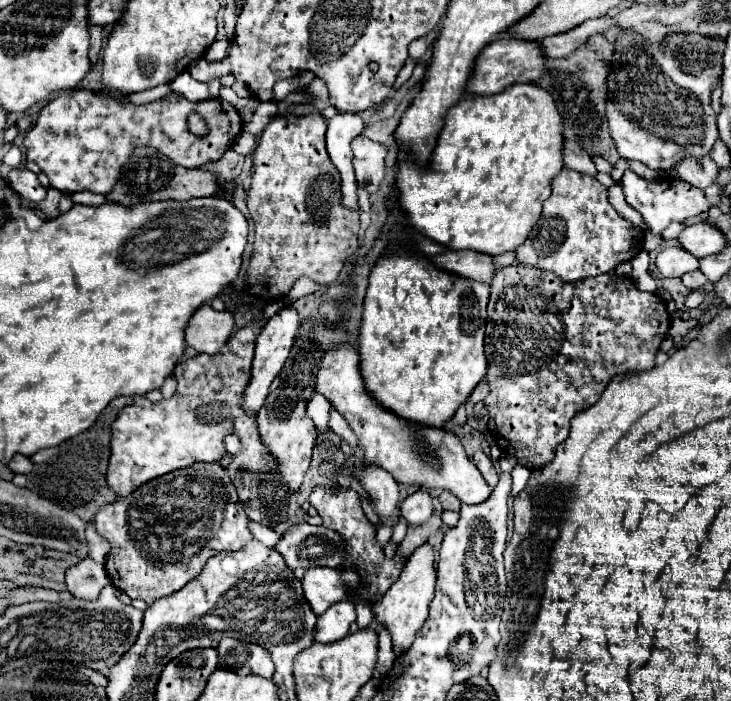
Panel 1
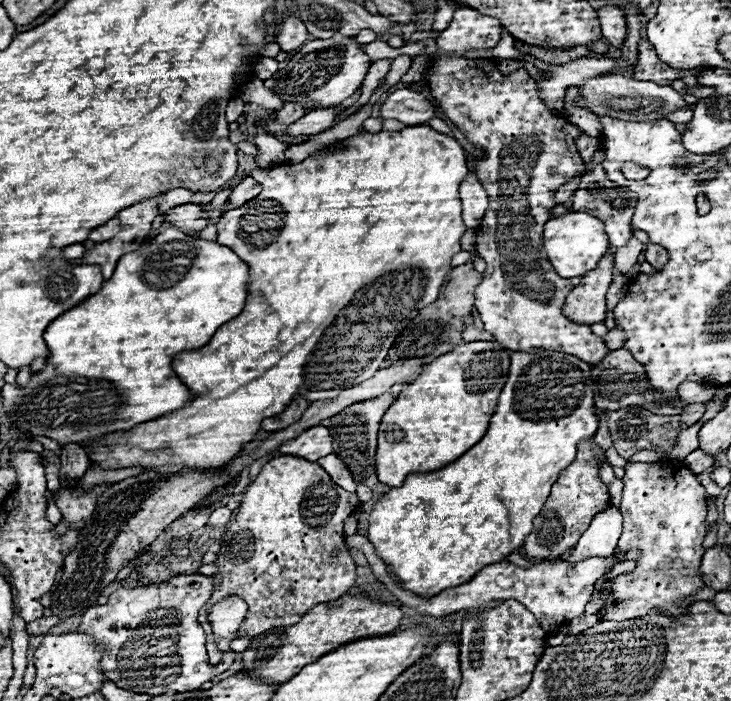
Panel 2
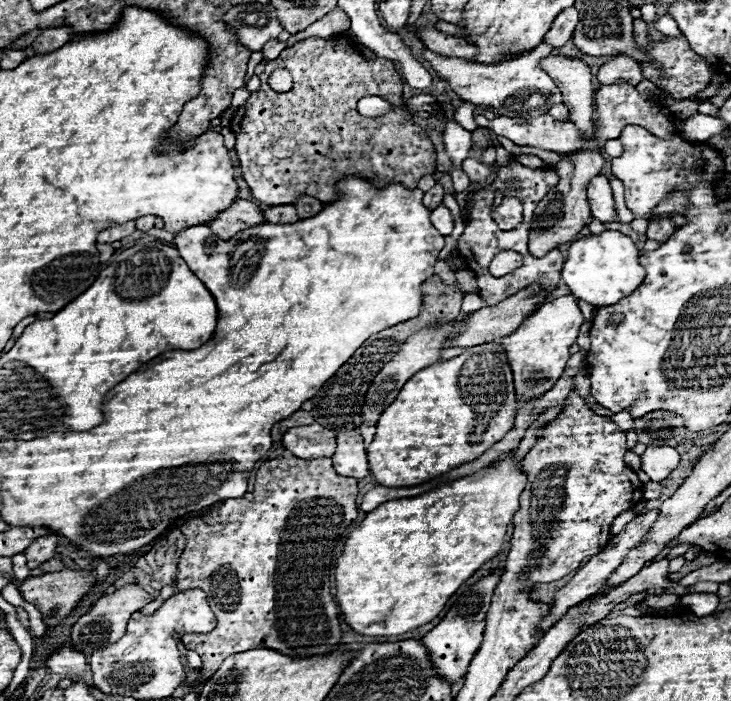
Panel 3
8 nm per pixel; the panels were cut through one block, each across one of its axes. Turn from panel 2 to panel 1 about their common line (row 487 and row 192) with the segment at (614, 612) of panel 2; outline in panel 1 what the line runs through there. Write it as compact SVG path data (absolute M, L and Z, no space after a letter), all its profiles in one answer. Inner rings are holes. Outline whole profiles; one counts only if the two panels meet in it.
M626 170L622 180L620 180L620 186L624 188L626 202L642 214L644 222L648 224L648 230L652 234L658 234L658 236L666 230L666 226L670 222L686 222L688 218L710 208L708 200L704 198L704 192L700 188L694 188L688 182L674 180L674 178L662 178L658 182L648 182L648 180L640 178L638 174Z

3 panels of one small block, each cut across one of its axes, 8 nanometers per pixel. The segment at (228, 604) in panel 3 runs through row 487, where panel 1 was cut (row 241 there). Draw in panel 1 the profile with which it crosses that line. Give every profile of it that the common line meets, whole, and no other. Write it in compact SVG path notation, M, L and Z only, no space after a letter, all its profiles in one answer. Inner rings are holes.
M322 112L274 116L252 154L254 174L246 204L256 220L256 242L246 288L260 300L282 298L300 276L330 286L346 258L358 250L358 212L340 206L340 174L330 164L324 132Z

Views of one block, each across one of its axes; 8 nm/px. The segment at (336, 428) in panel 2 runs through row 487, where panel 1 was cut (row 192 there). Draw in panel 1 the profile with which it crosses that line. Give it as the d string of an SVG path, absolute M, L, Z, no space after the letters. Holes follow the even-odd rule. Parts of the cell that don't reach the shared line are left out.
M358 136L352 140L352 152L358 188L364 188L368 194L374 194L384 180L386 146L366 136Z

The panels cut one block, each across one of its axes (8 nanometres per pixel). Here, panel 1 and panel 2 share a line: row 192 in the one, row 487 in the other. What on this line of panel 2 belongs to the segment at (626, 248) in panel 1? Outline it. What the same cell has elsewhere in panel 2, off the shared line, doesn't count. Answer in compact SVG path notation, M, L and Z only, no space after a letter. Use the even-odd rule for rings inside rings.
M594 438L580 442L576 460L566 470L562 470L558 480L552 484L550 496L548 496L544 508L540 510L540 514L534 518L532 532L524 540L524 550L526 550L528 558L554 560L554 558L560 558L564 552L576 548L578 538L590 526L592 518L610 506L608 488L600 480L602 456L604 456L604 450L596 446ZM554 524L558 524L558 526L554 526Z

